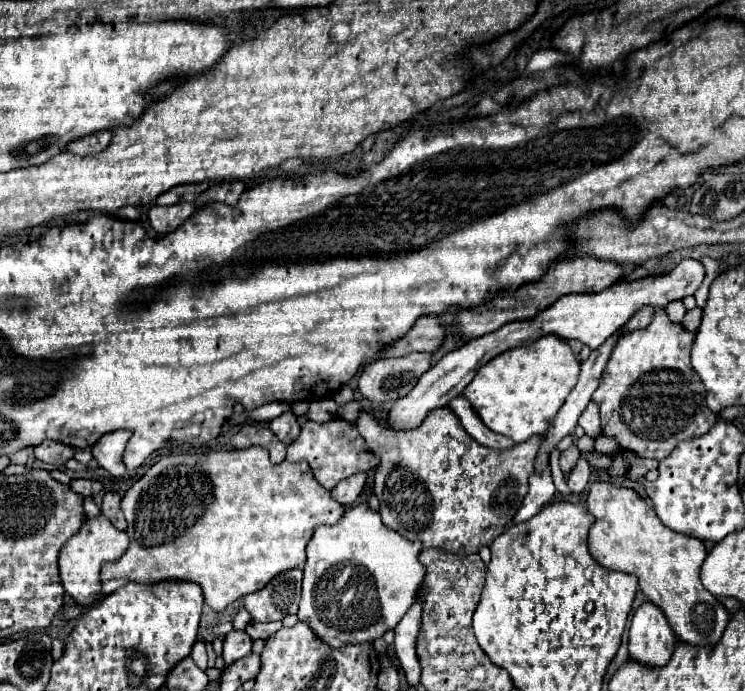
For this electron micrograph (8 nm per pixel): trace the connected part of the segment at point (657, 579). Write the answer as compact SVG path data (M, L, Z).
M591 483L587 511L595 517L595 525L589 531L593 559L611 571L637 575L643 595L663 611L677 641L715 647L729 623L729 611L701 585L699 571L707 557L705 543L693 535L663 527L653 507L627 487Z

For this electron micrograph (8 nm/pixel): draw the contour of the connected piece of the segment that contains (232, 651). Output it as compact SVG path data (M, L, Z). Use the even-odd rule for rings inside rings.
M229 631L223 639L223 659L225 659L225 667L223 671L235 663L237 659L241 659L243 655L249 655L251 653L251 637L245 633L245 631Z

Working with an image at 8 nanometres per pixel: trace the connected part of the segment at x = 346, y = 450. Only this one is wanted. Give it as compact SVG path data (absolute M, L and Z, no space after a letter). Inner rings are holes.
M333 419L323 425L315 421L307 421L301 427L299 439L295 439L295 443L287 447L287 461L307 461L313 471L313 477L325 489L333 489L341 479L353 473L375 469L379 463L377 457L363 443L363 437L357 433L357 427L343 419Z

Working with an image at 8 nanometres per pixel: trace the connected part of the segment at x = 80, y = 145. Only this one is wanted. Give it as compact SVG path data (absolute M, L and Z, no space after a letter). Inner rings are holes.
M99 131L97 135L85 135L81 139L75 139L67 145L67 151L75 155L95 155L103 151L111 141L111 131Z

